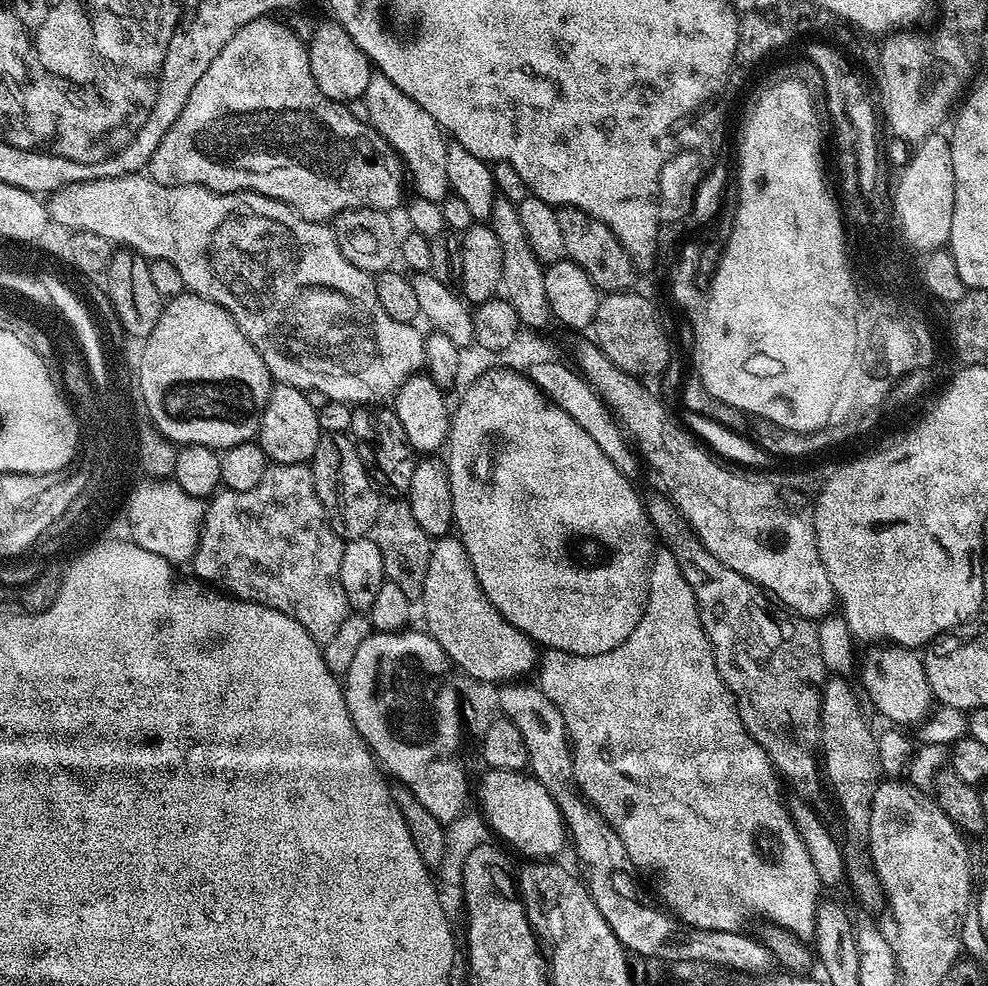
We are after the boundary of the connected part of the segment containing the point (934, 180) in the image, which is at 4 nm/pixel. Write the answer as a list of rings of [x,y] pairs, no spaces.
[[[947,135],[927,136],[911,159],[912,167],[905,173],[899,191],[898,207],[904,221],[904,229],[910,233],[913,243],[921,247],[937,245],[943,249],[950,238],[950,226],[954,222],[954,162],[952,146]]]

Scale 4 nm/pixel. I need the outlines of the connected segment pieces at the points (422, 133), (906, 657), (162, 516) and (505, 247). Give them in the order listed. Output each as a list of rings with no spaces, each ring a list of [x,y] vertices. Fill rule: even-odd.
[[[374,74],[366,86],[366,94],[362,98],[362,105],[368,111],[367,123],[374,131],[386,138],[389,146],[396,151],[400,158],[403,171],[412,175],[412,184],[416,187],[415,195],[422,200],[444,202],[449,198],[450,189],[447,180],[446,158],[449,141],[439,124],[414,102],[414,98],[406,98],[390,78]]]
[[[884,646],[872,652],[864,664],[864,688],[872,704],[892,726],[908,726],[928,720],[934,708],[930,682],[926,678],[924,661],[911,648]]]
[[[171,479],[153,482],[140,482],[133,491],[127,493],[131,501],[132,521],[135,534],[140,542],[152,551],[161,552],[159,556],[173,555],[178,566],[184,566],[191,561],[200,541],[200,528],[204,525],[205,501],[199,496],[186,494],[182,486]],[[176,548],[178,552],[172,552]]]
[[[498,196],[493,204],[490,214],[490,227],[498,236],[502,245],[502,284],[501,293],[514,310],[523,327],[531,331],[543,331],[548,324],[551,325],[551,312],[549,302],[546,300],[544,268],[540,261],[534,257],[530,242],[526,239],[526,232],[517,212],[517,205],[510,203],[504,197]]]

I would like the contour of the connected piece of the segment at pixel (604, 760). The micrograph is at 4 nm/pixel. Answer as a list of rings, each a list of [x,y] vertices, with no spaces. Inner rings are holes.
[[[671,550],[657,551],[652,558],[648,571],[648,601],[644,607],[638,626],[630,633],[630,638],[622,642],[622,646],[614,646],[614,650],[606,650],[606,654],[579,656],[566,650],[547,649],[539,657],[538,686],[558,706],[562,718],[568,727],[568,739],[572,745],[572,761],[574,762],[575,782],[584,797],[594,808],[604,815],[606,822],[622,838],[626,846],[626,854],[630,854],[632,863],[637,869],[644,870],[647,864],[653,864],[664,871],[664,884],[668,900],[673,904],[673,911],[679,919],[692,928],[702,930],[722,930],[723,932],[739,932],[747,929],[747,924],[755,916],[769,920],[769,925],[792,932],[800,941],[808,942],[816,935],[816,913],[822,903],[822,885],[818,873],[814,870],[813,859],[802,842],[802,837],[795,829],[795,822],[789,812],[789,801],[784,800],[785,785],[782,783],[776,768],[770,762],[766,750],[750,738],[746,726],[742,726],[742,718],[738,714],[738,706],[732,691],[722,682],[718,674],[716,659],[712,653],[710,642],[706,638],[706,630],[698,614],[698,602],[686,580],[676,555]],[[759,840],[765,840],[764,848]]]

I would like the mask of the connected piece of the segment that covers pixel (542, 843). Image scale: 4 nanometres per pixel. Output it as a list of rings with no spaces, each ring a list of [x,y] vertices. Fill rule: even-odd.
[[[488,768],[485,773],[480,780],[478,808],[491,831],[497,837],[500,835],[499,839],[509,849],[512,847],[514,851],[529,856],[532,859],[529,861],[544,862],[559,857],[556,855],[566,848],[566,829],[558,806],[554,806],[554,798],[546,794],[546,786],[542,786],[542,782],[538,782],[524,770],[511,772]]]

